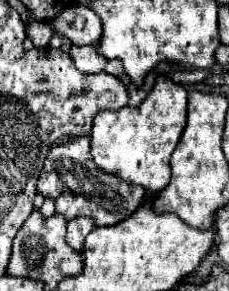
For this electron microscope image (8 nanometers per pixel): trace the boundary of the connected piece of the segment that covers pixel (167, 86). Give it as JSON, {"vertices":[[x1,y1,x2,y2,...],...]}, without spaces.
{"vertices":[[158,77,152,91,148,97,138,105,138,107,122,107,118,111,100,111,94,117,94,127,92,127,92,143,90,143,90,153,92,159,98,167,102,167,106,173,116,175,128,183,142,185,150,193,162,191,168,181,170,181,170,155,176,149,186,125,186,89,180,83,174,83,168,77]]}

